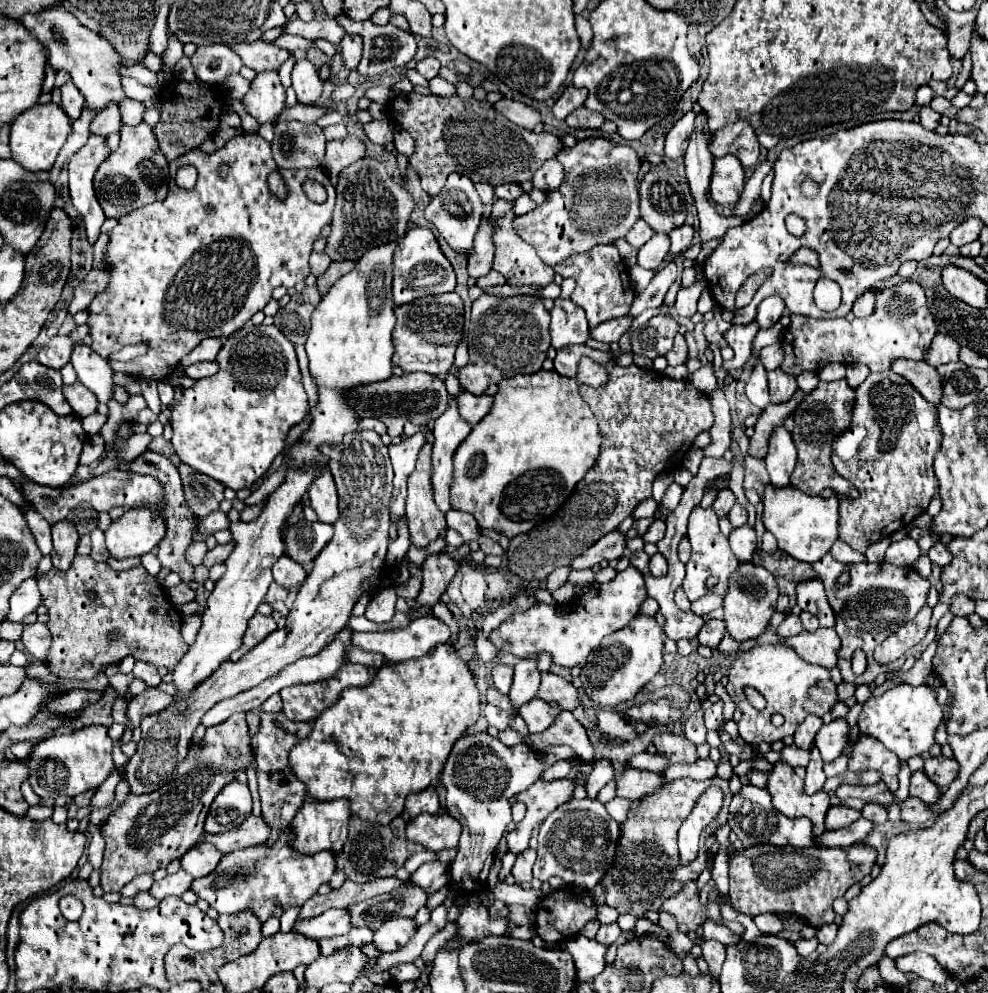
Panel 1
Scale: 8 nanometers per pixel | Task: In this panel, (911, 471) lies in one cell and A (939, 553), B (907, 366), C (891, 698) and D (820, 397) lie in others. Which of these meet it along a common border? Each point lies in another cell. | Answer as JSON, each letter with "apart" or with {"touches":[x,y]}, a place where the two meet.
{"A":"apart","B":{"touches":[914,387]},"C":"apart","D":{"touches":[831,452]}}

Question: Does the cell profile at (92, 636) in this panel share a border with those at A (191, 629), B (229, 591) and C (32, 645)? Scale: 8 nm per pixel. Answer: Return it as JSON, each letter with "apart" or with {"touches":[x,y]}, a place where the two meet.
{"A":{"touches":[181,634]},"B":{"touches":[179,660]},"C":{"touches":[49,644]}}

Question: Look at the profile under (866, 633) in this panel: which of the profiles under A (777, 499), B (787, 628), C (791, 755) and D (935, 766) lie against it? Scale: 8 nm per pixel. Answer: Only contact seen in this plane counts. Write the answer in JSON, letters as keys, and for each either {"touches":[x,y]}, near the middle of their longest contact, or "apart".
{"A":{"touches":[821,558]},"B":"apart","C":"apart","D":"apart"}

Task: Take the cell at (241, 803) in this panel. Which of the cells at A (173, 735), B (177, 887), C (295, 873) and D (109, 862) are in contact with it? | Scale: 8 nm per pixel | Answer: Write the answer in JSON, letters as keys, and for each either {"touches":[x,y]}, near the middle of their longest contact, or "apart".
{"A":"apart","B":"apart","C":"apart","D":{"touches":[212,803]}}

